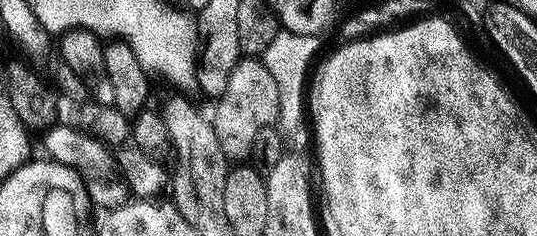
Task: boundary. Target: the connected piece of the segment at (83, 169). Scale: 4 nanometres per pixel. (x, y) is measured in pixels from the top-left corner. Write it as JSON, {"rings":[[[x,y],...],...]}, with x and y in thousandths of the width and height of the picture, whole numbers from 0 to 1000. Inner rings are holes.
{"rings":[[[101,525],[74,572],[76,619],[84,631],[82,665],[132,712],[138,733],[147,742],[168,860],[179,886],[182,873],[182,894],[212,890],[227,873],[231,856],[242,852],[240,792],[233,784],[225,725],[218,716],[218,691],[205,623],[142,530],[114,530]]]}

